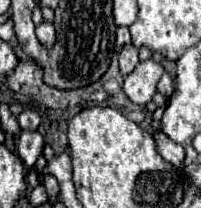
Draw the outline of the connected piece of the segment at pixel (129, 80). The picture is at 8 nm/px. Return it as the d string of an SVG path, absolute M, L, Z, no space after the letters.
M153 60L139 62L137 68L129 76L125 76L125 82L123 82L123 90L129 96L129 100L145 106L153 98L155 86L163 72L165 72L163 66Z

